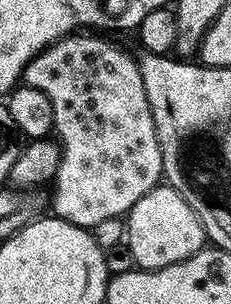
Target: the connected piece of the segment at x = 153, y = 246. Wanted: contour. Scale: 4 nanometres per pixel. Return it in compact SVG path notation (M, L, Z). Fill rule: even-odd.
M159 186L144 194L144 198L130 208L124 223L130 256L142 270L163 268L187 260L202 251L208 240L202 219L192 210L192 206L188 206L188 202L184 202L181 194L169 186Z

